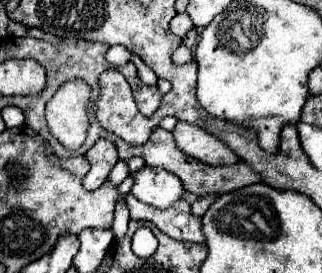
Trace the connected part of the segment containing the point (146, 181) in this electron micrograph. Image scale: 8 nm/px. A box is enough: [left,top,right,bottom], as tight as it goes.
[130,166,184,208]

